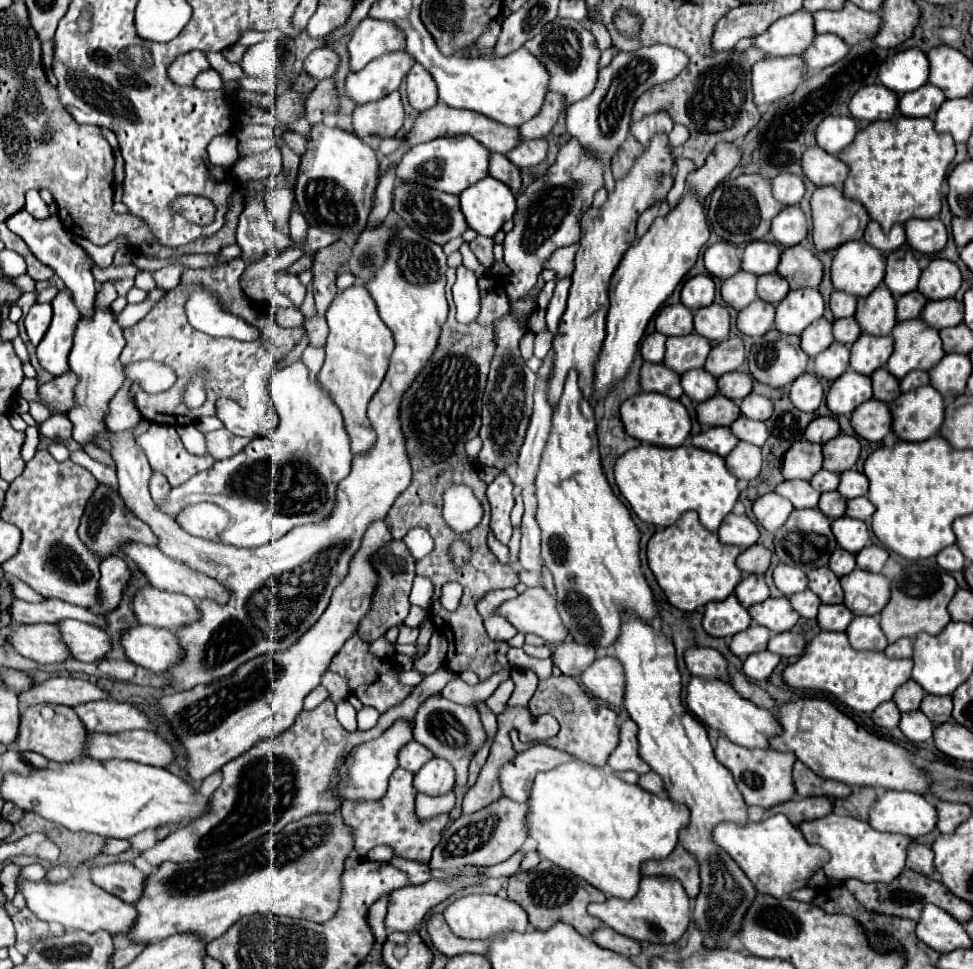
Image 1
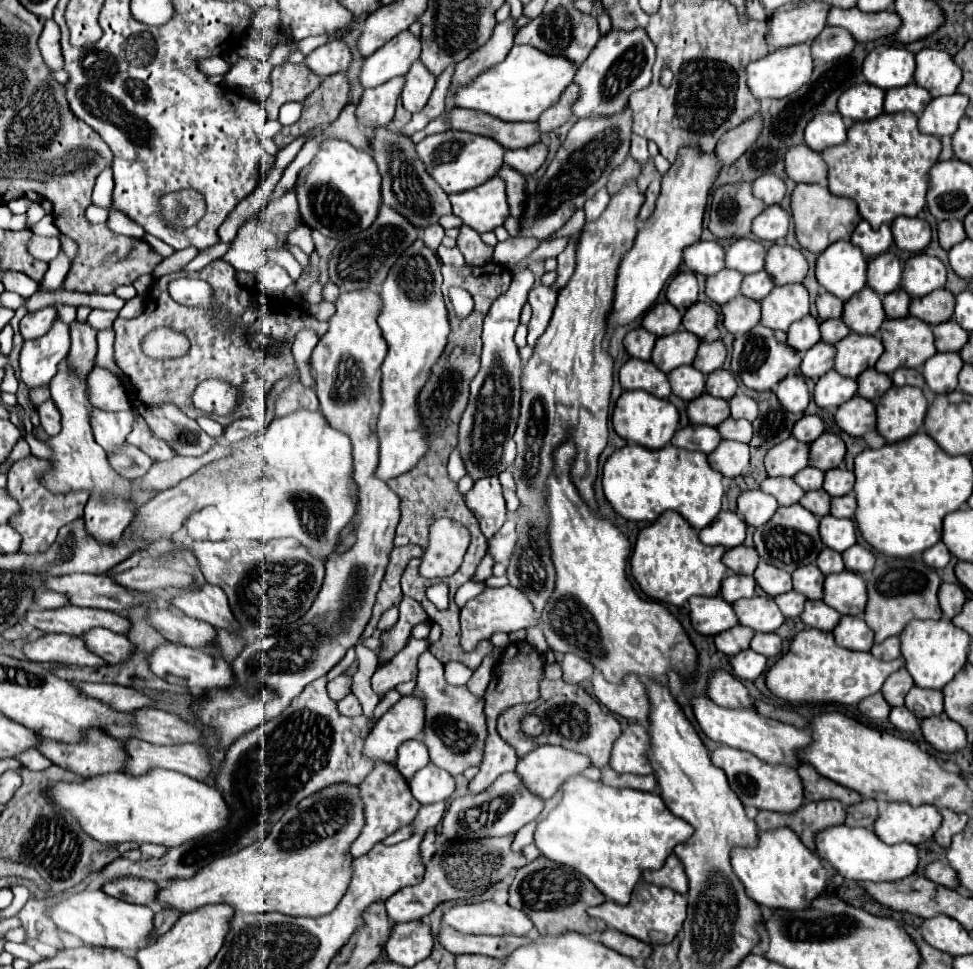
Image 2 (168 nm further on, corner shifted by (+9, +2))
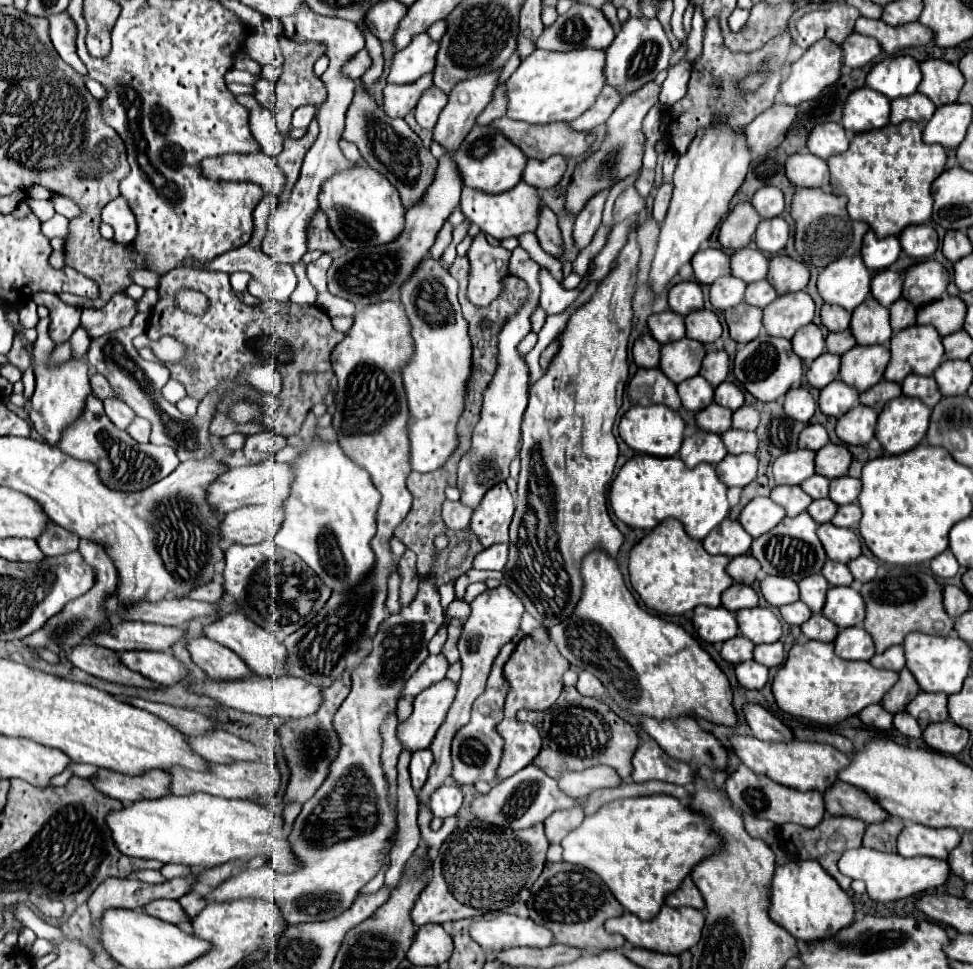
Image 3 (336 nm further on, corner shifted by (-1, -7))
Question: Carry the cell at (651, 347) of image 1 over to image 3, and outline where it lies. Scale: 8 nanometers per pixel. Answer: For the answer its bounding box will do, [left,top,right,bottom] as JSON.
[632,335,660,367]

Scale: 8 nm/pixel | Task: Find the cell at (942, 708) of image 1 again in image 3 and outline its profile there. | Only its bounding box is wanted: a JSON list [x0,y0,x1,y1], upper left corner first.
[906,693,948,727]

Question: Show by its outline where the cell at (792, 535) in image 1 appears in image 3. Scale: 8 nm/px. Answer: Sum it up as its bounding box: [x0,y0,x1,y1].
[752,515,826,581]

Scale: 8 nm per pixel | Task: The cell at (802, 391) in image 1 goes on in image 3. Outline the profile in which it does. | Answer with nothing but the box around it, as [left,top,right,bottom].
[784,387,816,423]

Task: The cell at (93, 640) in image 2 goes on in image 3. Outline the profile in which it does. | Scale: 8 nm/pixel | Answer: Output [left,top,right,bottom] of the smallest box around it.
[120,651,186,685]

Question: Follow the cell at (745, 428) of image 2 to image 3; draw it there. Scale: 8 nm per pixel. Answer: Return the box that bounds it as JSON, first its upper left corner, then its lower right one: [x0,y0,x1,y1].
[722,429,758,455]

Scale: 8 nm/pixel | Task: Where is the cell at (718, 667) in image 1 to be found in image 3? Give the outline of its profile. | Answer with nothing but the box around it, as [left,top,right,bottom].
[742,701,792,741]

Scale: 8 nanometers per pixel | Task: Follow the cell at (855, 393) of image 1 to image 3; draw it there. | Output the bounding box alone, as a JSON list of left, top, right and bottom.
[818,379,858,417]

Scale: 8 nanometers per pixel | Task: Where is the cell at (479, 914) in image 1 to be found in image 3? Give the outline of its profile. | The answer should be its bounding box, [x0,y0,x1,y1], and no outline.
[470,911,552,951]

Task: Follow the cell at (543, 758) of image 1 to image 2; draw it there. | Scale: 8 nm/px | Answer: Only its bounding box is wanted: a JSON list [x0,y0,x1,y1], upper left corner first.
[516,746,590,800]

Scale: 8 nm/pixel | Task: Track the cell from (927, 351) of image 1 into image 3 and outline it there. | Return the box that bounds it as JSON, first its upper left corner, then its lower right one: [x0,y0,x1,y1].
[884,325,944,383]

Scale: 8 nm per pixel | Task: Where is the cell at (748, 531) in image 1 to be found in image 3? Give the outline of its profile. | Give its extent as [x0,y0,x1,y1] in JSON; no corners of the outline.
[702,519,752,557]

